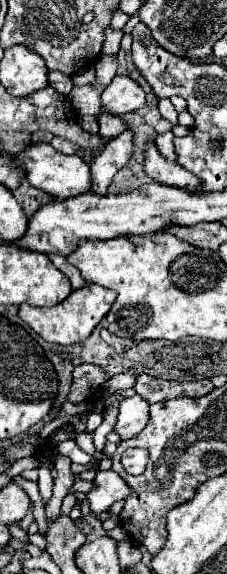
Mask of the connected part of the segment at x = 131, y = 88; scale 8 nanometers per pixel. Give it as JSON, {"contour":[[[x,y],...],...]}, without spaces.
{"contour":[[[116,75],[112,83],[102,91],[102,107],[110,113],[122,115],[144,107],[146,93],[144,89],[130,77]]]}

